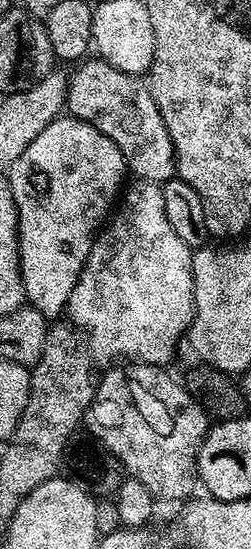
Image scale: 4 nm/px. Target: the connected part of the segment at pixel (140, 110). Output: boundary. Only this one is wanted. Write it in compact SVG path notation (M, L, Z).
M99 56L89 57L71 71L66 110L71 117L89 122L98 132L110 136L122 152L125 167L131 173L133 170L137 179L163 184L176 174L174 144L154 96L137 75L122 72Z

